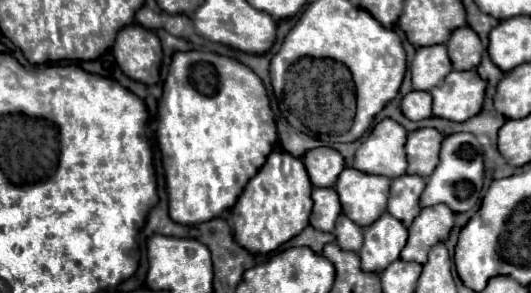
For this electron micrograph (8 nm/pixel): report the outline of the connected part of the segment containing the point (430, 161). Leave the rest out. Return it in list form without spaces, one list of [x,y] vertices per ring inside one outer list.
[[[422,128],[408,134],[406,154],[408,154],[408,168],[406,174],[416,174],[428,178],[438,162],[442,134],[434,128]]]

